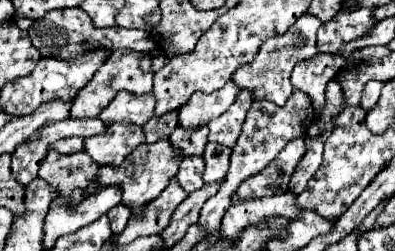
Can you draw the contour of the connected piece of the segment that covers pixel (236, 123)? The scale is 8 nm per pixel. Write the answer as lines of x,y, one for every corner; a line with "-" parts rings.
242,91
238,95
236,103
226,113
222,113
218,119
208,123
208,129
210,129
208,141
214,141
214,143
226,145
226,147
234,147
250,105
252,105
250,95
246,95
246,91

